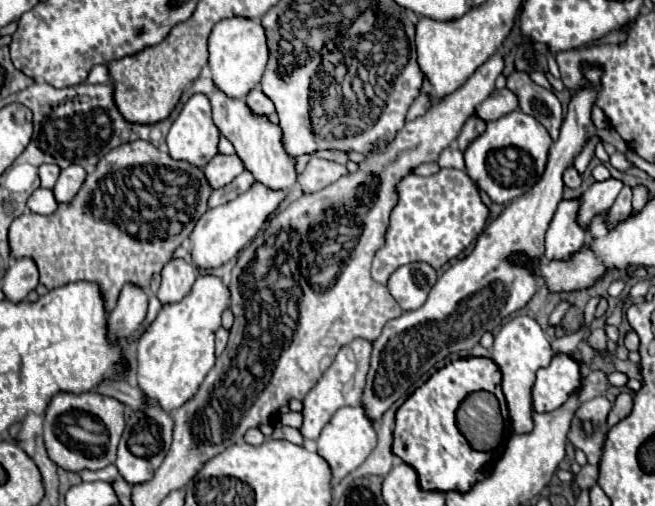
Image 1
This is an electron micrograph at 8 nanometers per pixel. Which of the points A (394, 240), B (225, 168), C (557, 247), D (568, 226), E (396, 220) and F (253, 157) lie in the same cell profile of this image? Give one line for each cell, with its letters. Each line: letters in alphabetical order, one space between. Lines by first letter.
A E
B
C D
F

